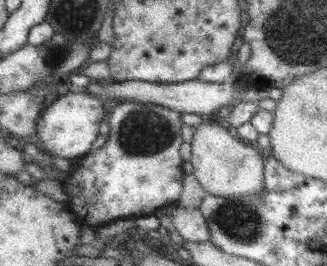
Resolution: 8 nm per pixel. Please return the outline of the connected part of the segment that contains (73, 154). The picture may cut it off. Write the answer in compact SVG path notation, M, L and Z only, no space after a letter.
M84 91L63 92L53 99L40 118L36 143L40 149L51 155L76 160L93 148L93 142L100 134L100 124L103 120L105 120L103 98L91 96Z

